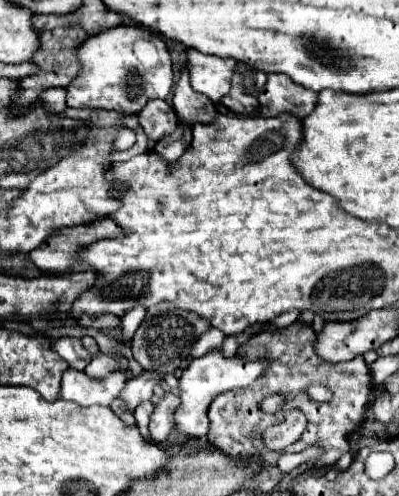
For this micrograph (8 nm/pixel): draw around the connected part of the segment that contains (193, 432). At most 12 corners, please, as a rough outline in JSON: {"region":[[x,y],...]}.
{"region":[[193,358],[179,380],[177,430],[205,438],[207,410],[227,390],[253,384],[267,358]]}

